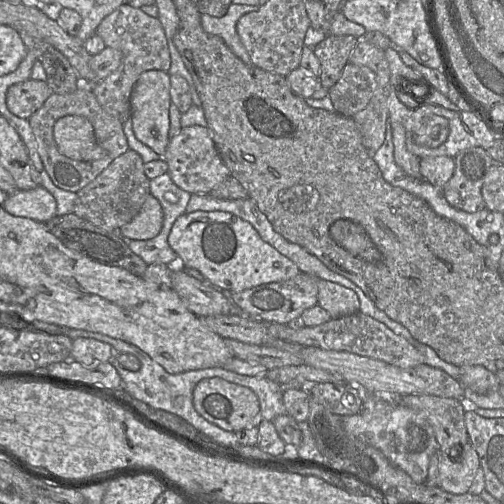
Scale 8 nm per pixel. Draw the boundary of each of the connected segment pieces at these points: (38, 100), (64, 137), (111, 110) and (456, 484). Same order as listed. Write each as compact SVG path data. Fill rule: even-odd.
M28 79L8 88L6 105L15 116L28 119L42 107L52 93L46 81Z
M83 116L59 118L53 126L53 136L59 152L69 159L94 161L107 155L96 141L92 124Z
M124 4L107 15L100 22L95 33L103 39L106 47L120 50L123 58L117 70L87 87L91 89L100 106L108 114L123 123L130 122L130 98L139 76L148 70L168 72L170 69L171 58L164 28L158 18L148 16L141 8Z
M470 441L467 444L461 446L461 448L463 448L463 451L460 450L454 454L459 456L459 458L455 458L453 460L451 460L450 456L445 453L440 454L438 486L446 492L453 494L467 493L472 485L477 470L481 467L478 454Z

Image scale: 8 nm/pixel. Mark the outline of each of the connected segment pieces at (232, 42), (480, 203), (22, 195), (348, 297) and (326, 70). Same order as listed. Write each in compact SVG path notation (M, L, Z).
M232 3L227 13L222 17L201 14L201 25L206 33L220 37L229 49L244 63L251 64L251 58L240 40L236 25L243 15L257 9L258 6Z
M479 146L469 147L454 156L454 171L449 181L441 187L441 192L447 202L454 208L468 213L474 213L485 208L481 189L489 168L494 163L486 149Z
M39 186L9 194L2 207L13 216L46 223L56 216L57 202L50 192Z
M324 279L318 280L318 305L332 318L354 314L360 308L359 298L355 292Z
M328 34L313 48L320 62L318 79L323 87L329 89L338 81L358 40L352 35Z

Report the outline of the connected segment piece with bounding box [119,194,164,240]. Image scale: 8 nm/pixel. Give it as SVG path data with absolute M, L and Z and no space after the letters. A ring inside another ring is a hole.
M149 194L138 214L119 232L126 240L149 240L161 231L164 213L160 202Z

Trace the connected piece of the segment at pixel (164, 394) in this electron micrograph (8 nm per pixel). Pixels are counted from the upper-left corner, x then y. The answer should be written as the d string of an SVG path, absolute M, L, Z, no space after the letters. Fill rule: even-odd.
M64 327L63 335L68 336L72 340L77 338L93 338L95 340L109 344L114 349L115 353L129 353L134 355L141 363L141 368L137 372L131 372L123 368L118 361L118 357L112 357L109 361L120 375L123 382L123 390L125 392L127 392L134 399L147 404L153 409L163 410L181 417L190 423L194 428L204 433L216 442L231 446L233 448L240 445L234 432L225 431L210 423L197 413L193 405L193 391L195 386L201 380L217 377L217 373L220 374L220 372L223 372L223 367L193 370L180 374L170 374L164 370L161 365L151 359L143 350L123 340L112 338L97 332L90 332L67 327Z

